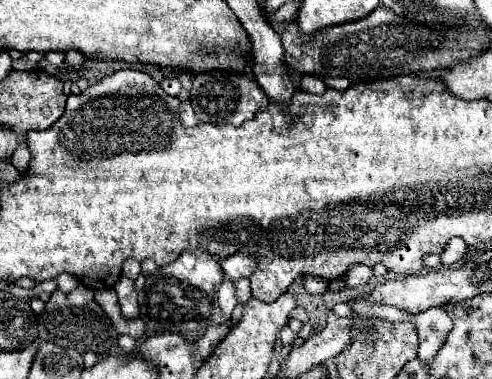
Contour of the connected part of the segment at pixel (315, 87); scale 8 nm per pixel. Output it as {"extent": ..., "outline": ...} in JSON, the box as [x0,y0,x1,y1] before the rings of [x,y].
{"extent":[302,75,326,95],"outline":[[[304,75],[302,77],[302,89],[308,91],[308,93],[314,93],[314,95],[322,95],[326,91],[326,83],[320,77]]]}

